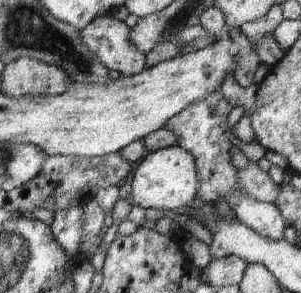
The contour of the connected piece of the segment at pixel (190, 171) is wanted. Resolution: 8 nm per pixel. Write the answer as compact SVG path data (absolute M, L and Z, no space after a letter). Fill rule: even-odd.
M174 145L162 150L148 152L147 156L136 164L130 175L132 181L133 205L148 210L148 208L162 211L179 210L190 206L196 198L196 190L200 184L200 178L196 171L196 162L192 154Z

